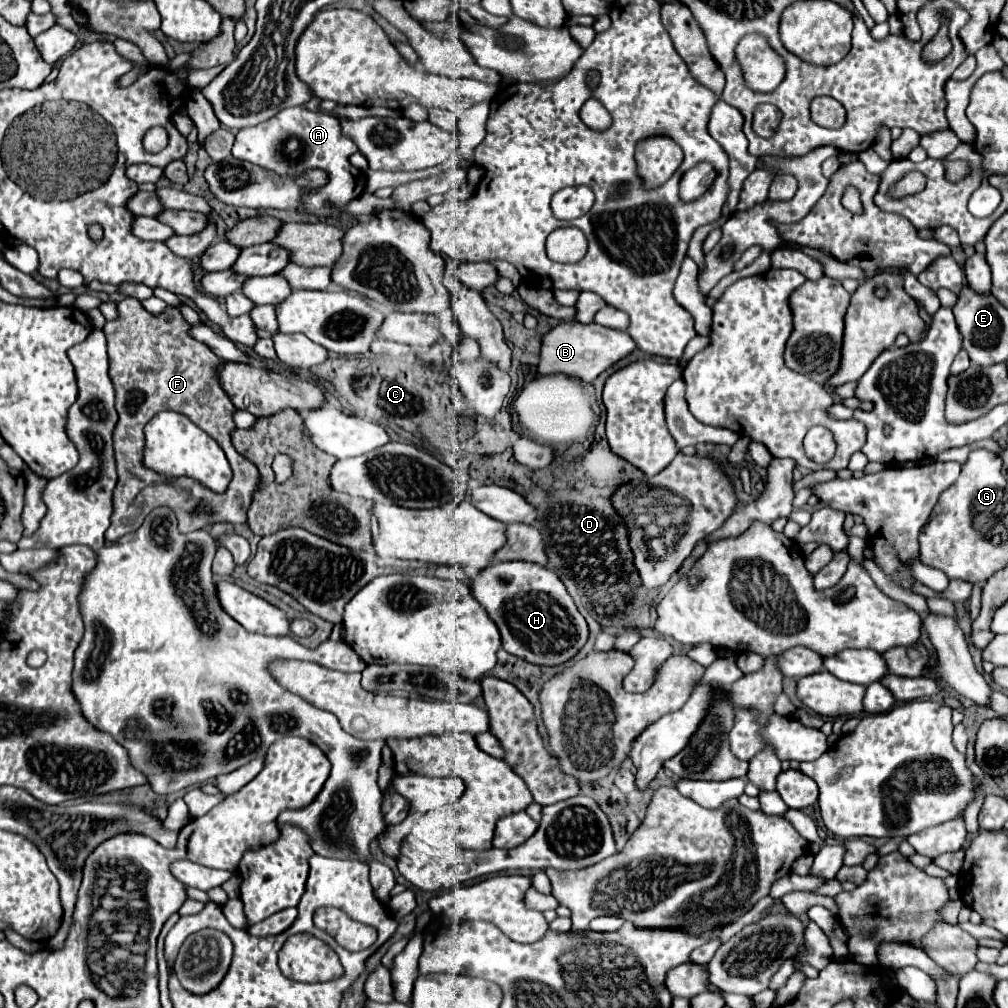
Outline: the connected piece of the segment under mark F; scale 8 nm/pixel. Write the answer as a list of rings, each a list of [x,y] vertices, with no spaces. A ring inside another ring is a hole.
[[[128,297],[118,303],[118,313],[118,319],[104,327],[110,355],[110,377],[116,387],[116,409],[120,415],[114,429],[118,485],[114,489],[114,513],[106,539],[114,543],[118,537],[136,531],[144,517],[156,507],[170,507],[176,513],[180,533],[192,533],[206,527],[206,523],[216,521],[246,523],[252,495],[260,489],[260,475],[256,465],[240,455],[230,439],[230,433],[236,429],[232,419],[236,407],[218,381],[218,367],[222,367],[224,361],[188,333],[190,325],[176,307],[166,307],[160,315],[152,315],[138,299]],[[166,409],[190,417],[190,421],[210,433],[222,447],[234,471],[234,479],[226,493],[218,495],[200,487],[200,499],[194,499],[190,497],[196,487],[192,481],[186,481],[184,485],[180,481],[166,481],[166,477],[158,477],[158,473],[150,473],[150,469],[142,465],[142,429],[158,411]]]

